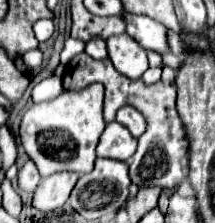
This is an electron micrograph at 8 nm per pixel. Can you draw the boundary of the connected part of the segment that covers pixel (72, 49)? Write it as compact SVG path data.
M67 38L65 40L65 46L63 46L63 52L61 52L61 64L67 64L73 56L81 54L83 52L83 46L85 46L85 42L75 40L75 38Z

